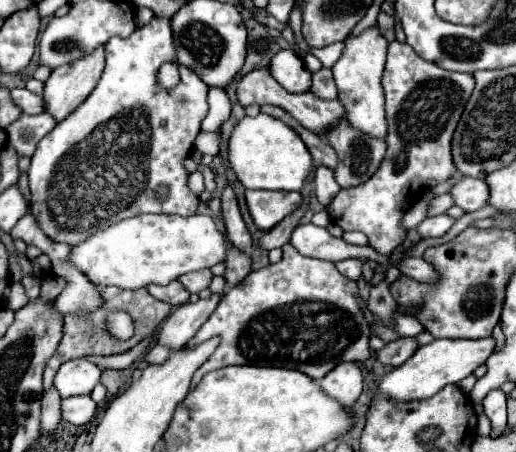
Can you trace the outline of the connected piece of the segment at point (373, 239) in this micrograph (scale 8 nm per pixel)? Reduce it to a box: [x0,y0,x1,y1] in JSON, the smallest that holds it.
[326,40,474,256]

